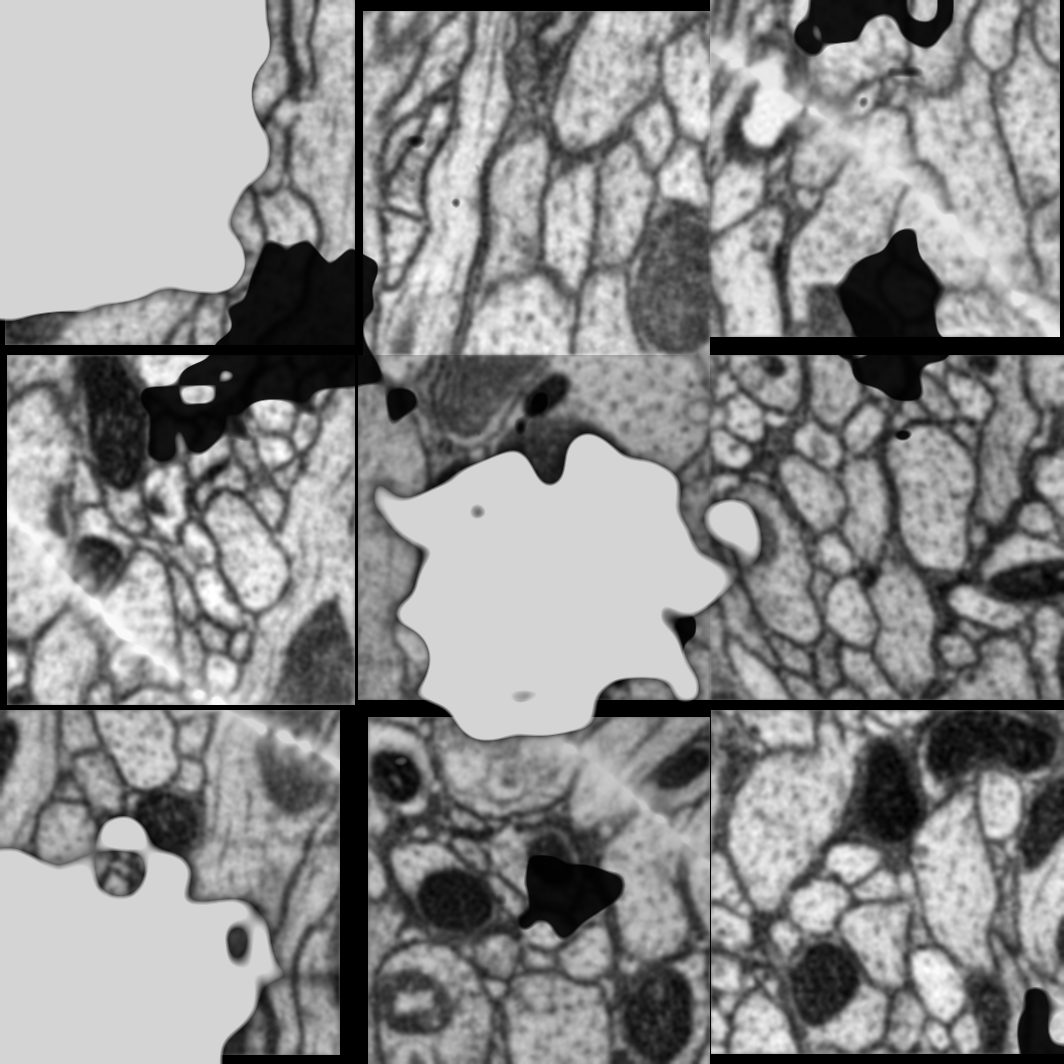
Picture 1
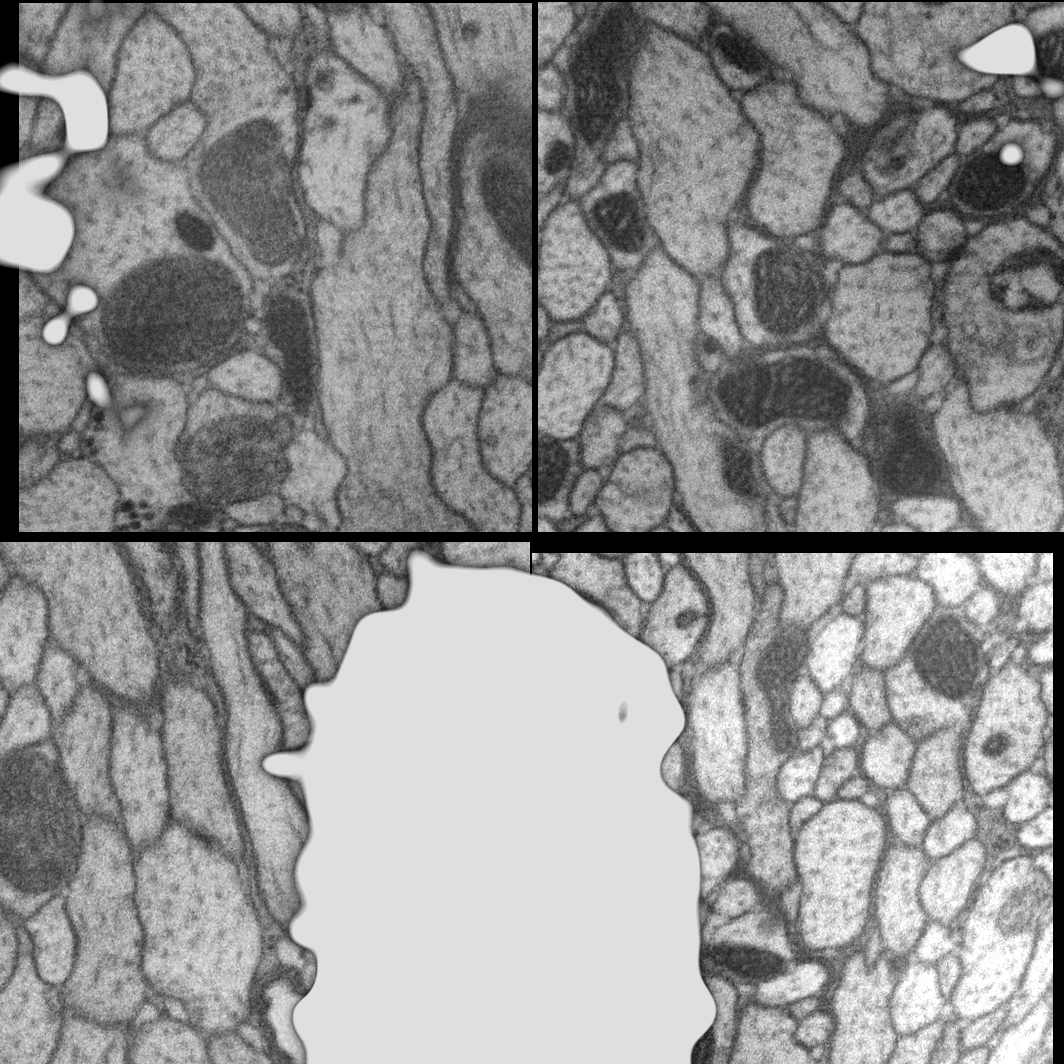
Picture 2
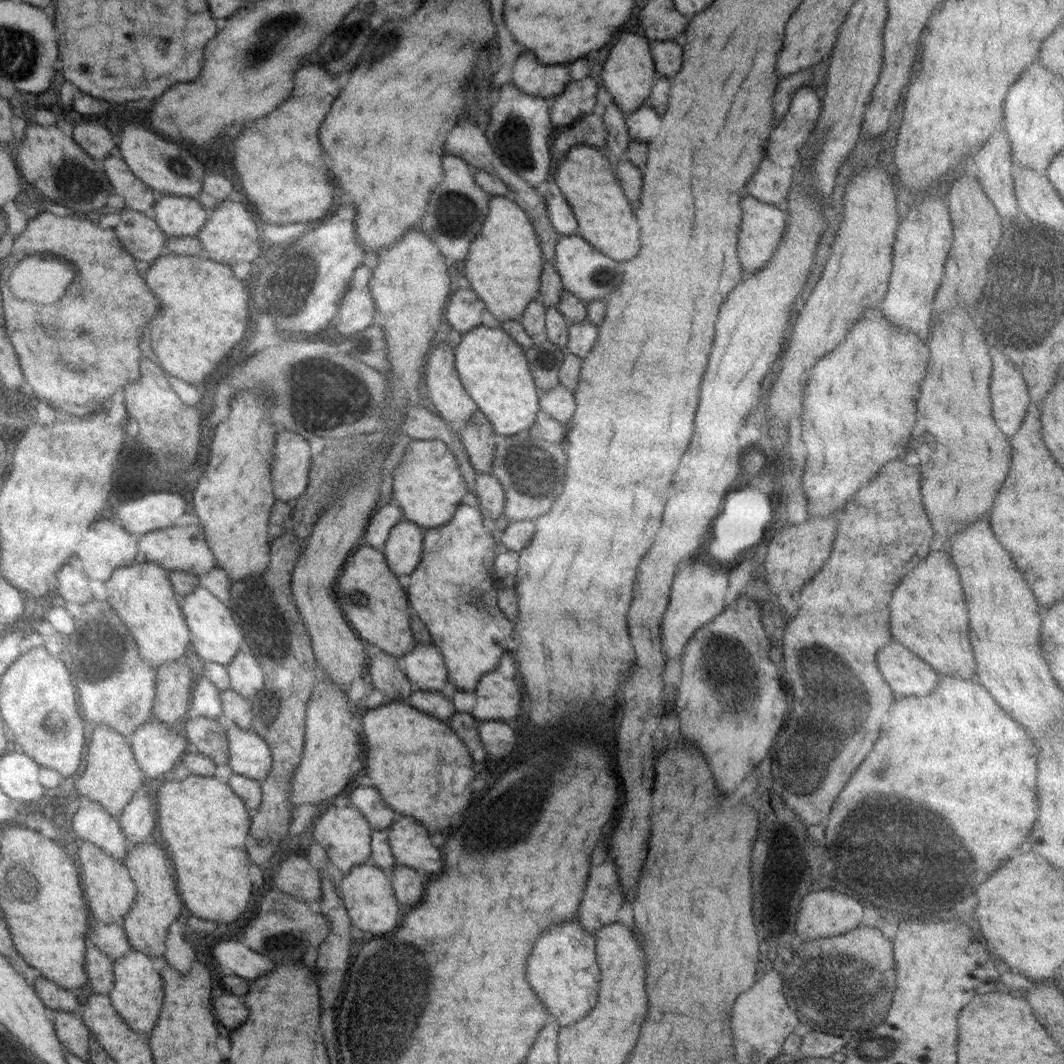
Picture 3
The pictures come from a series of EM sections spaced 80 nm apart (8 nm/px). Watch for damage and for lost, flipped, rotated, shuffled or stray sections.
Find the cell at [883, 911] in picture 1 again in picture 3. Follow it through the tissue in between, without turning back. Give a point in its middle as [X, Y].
[142, 597]

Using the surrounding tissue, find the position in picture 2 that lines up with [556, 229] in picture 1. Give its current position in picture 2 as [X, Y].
[151, 764]

